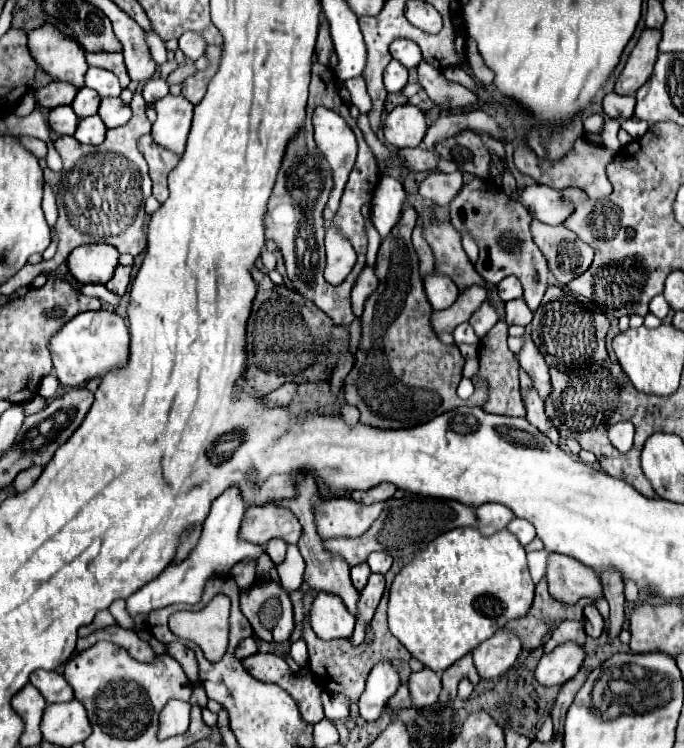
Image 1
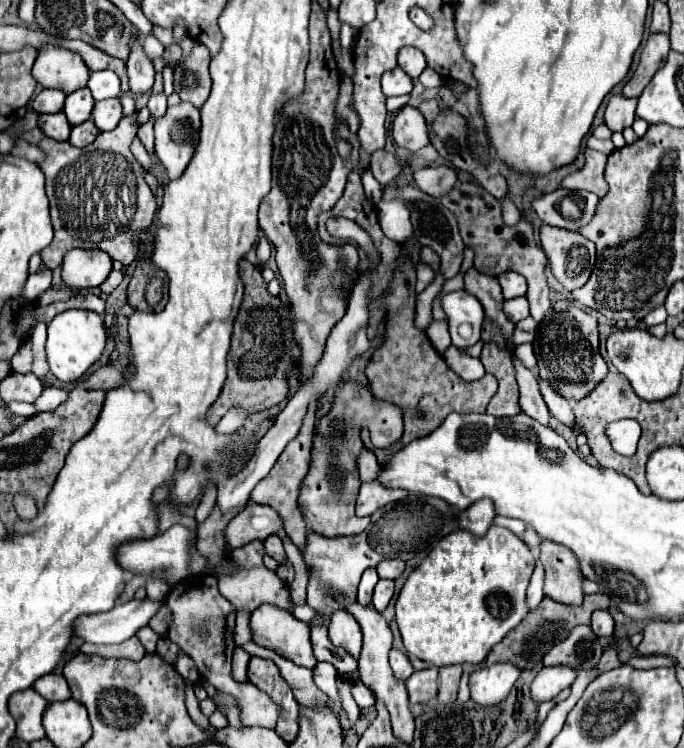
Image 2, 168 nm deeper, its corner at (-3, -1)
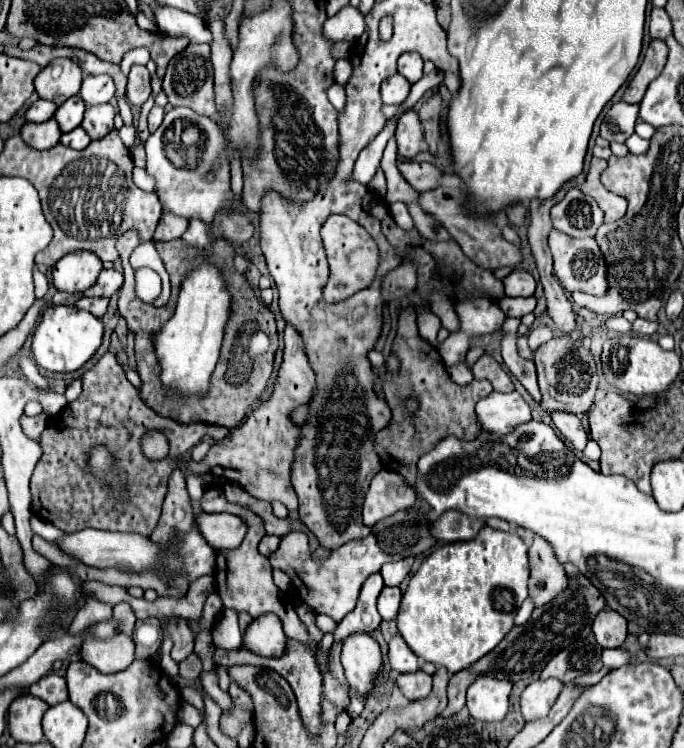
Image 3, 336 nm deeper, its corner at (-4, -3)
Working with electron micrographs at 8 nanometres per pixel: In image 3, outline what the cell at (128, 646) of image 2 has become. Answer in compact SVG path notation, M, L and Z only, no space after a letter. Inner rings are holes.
M125 633L115 635L115 639L91 639L91 635L87 635L87 639L83 639L81 657L101 673L119 673L133 663L135 645Z

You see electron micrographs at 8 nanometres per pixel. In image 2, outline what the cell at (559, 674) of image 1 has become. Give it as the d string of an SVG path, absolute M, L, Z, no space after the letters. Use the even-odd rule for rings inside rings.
M560 665L560 667L544 667L536 679L532 681L532 697L536 703L544 703L550 701L552 697L556 697L562 689L570 687L576 679L578 671L570 669L568 665Z

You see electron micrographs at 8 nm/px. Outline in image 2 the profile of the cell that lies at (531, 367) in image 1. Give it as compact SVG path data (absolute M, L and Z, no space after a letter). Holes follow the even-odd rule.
M538 377L538 383L540 383L540 393L542 393L542 397L544 397L544 401L546 401L552 417L556 417L560 423L564 423L564 425L570 427L572 421L574 421L570 403L564 397L558 397L558 393L550 387L550 383L542 381L540 377Z

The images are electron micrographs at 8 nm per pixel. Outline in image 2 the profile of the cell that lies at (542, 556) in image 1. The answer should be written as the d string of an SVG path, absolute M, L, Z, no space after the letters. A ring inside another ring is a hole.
M536 561L536 569L528 585L528 607L536 609L542 599L544 599L544 569L542 569L542 563Z

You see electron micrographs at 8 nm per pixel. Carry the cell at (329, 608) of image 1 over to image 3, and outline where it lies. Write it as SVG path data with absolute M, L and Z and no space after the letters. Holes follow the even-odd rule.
M355 633L345 639L341 651L341 663L351 689L367 697L381 671L381 649L379 643L369 633Z

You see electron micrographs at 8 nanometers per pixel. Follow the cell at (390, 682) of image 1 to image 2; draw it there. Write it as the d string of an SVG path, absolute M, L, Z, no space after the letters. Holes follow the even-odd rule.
M392 649L390 651L390 667L392 667L392 671L394 671L394 677L398 679L398 681L406 681L410 675L412 675L412 665L410 665L410 661L408 661L408 655L406 653L402 653L402 651L398 651L398 649Z

